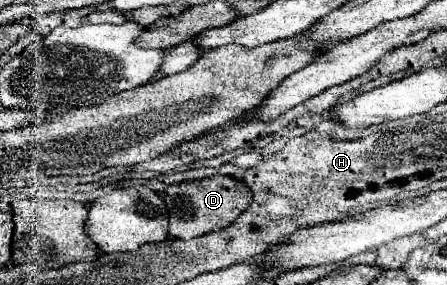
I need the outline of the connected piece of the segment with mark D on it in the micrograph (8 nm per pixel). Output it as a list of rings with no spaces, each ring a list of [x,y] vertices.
[[[212,176],[212,178],[192,180],[192,182],[170,184],[162,192],[162,198],[170,214],[170,236],[188,240],[194,236],[208,234],[210,230],[224,228],[226,224],[236,220],[252,202],[252,192],[242,180],[230,176]]]

